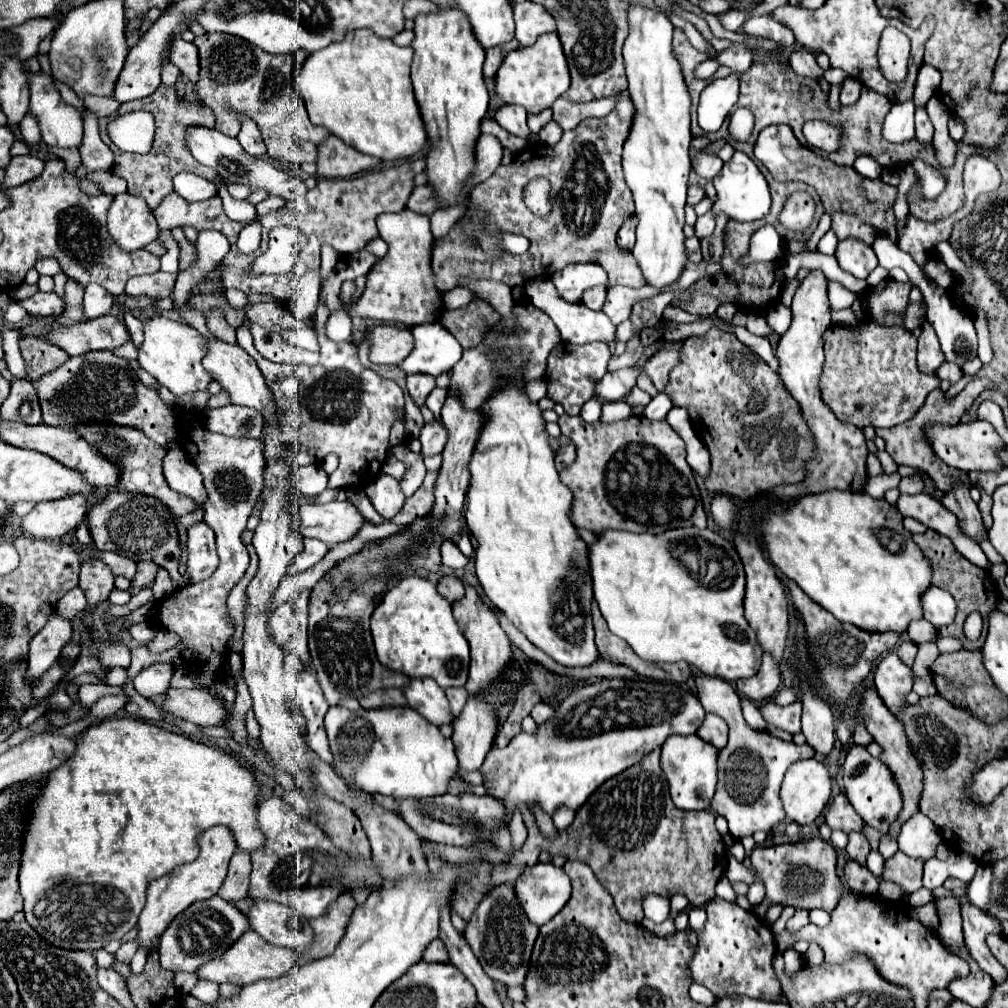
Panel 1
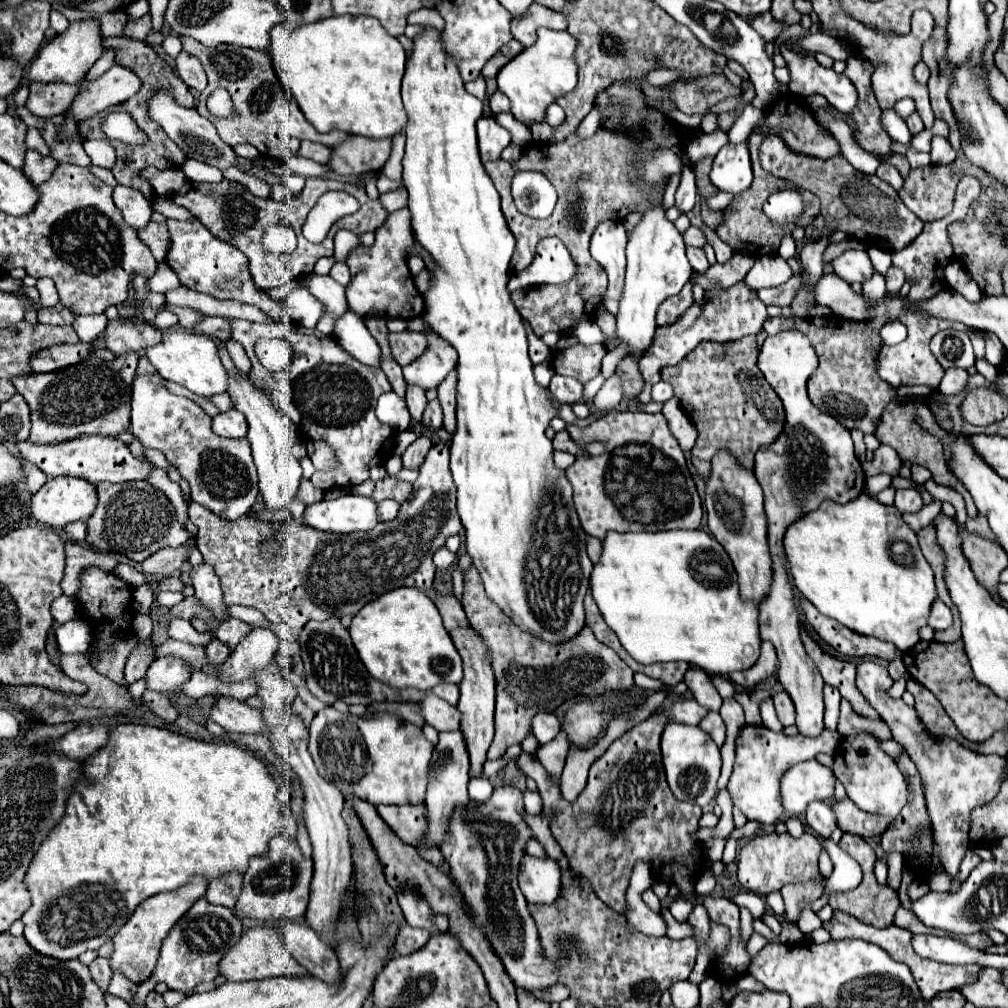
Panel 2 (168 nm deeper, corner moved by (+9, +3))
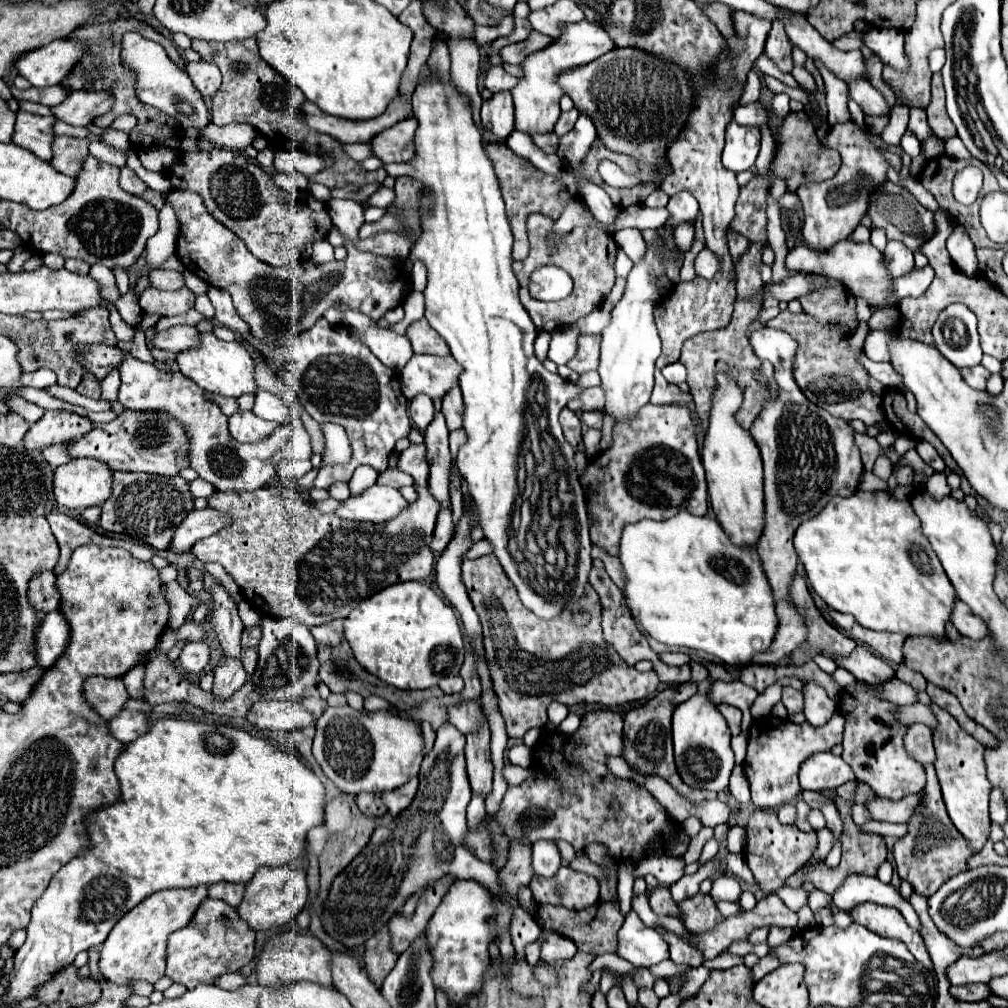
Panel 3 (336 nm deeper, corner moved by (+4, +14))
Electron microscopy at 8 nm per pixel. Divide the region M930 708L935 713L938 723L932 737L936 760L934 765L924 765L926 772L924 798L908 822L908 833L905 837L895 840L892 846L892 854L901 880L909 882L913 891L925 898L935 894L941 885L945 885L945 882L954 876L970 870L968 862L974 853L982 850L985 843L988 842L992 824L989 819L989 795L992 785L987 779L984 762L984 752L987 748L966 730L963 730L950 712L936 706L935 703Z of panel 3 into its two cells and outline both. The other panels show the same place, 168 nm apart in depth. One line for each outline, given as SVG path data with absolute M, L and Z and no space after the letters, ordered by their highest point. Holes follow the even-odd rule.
M935 703L930 708L935 713L938 723L932 740L936 752L934 768L942 790L943 801L955 828L967 839L970 848L976 853L988 842L992 824L989 819L989 795L992 785L987 779L984 762L984 752L987 748L963 730L950 712L936 706Z
M924 765L924 770L924 798L908 822L909 831L906 836L893 843L892 854L901 880L909 882L919 896L929 898L941 885L945 885L945 882L970 870L968 862L974 856L974 850L949 818L934 765Z

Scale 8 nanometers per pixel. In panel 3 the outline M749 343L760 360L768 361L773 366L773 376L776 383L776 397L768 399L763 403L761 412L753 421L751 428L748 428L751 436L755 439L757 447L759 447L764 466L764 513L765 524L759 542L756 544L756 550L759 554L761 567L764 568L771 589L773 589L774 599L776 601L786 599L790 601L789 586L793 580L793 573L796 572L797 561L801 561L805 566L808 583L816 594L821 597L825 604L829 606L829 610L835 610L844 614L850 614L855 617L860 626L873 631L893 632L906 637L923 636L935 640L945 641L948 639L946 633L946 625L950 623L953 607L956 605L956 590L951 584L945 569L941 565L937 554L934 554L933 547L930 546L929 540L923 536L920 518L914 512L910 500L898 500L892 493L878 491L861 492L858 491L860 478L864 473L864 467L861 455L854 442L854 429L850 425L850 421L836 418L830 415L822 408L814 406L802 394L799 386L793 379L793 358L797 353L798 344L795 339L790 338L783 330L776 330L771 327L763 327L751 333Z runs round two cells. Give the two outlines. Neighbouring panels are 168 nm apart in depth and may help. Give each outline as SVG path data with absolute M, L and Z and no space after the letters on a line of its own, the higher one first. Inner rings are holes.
M763 327L751 333L749 343L760 360L768 361L773 366L776 383L776 397L763 403L761 412L748 428L751 436L759 447L764 466L764 513L765 524L756 550L759 554L761 567L764 568L776 601L790 601L789 586L796 572L798 554L794 547L794 534L802 522L817 517L821 510L834 497L848 497L858 491L860 478L864 473L861 455L854 442L854 429L850 421L836 418L822 408L814 406L802 394L793 379L793 358L797 353L798 344L783 330Z
M881 490L855 491L852 496L831 498L817 517L799 525L794 547L798 560L805 566L808 583L829 610L853 615L860 626L873 631L948 639L946 625L956 605L956 590L929 540L923 536L920 518L910 500L898 500L892 493Z

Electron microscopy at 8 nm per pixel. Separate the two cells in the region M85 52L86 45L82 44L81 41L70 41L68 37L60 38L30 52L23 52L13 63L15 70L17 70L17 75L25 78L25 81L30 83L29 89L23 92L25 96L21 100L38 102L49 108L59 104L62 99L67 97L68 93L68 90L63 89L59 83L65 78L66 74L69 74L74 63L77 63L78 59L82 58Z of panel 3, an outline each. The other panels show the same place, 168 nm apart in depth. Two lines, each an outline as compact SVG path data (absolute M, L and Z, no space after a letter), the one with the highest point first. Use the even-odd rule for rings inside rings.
M65 37L23 52L13 66L19 77L29 81L30 87L48 88L59 84L85 52L86 45L81 41L70 41Z
M60 84L56 86L49 86L48 88L35 88L29 87L28 90L25 90L23 98L21 100L30 100L30 102L35 102L39 104L44 104L49 108L59 104L62 99L67 97L68 90L63 89Z

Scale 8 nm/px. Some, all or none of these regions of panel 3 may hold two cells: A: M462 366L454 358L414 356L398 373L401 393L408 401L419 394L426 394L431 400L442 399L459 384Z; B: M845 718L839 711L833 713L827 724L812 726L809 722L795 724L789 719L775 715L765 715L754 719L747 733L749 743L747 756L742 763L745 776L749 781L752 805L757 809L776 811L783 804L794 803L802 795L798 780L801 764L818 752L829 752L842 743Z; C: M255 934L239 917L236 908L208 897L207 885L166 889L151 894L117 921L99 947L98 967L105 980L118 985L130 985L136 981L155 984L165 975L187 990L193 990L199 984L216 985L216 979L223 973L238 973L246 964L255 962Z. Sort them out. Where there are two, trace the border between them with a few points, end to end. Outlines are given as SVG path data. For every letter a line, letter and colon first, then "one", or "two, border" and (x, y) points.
A: one
B: one
C: two, border (208, 897), (198, 906), (187, 923), (173, 931), (166, 939), (165, 974)

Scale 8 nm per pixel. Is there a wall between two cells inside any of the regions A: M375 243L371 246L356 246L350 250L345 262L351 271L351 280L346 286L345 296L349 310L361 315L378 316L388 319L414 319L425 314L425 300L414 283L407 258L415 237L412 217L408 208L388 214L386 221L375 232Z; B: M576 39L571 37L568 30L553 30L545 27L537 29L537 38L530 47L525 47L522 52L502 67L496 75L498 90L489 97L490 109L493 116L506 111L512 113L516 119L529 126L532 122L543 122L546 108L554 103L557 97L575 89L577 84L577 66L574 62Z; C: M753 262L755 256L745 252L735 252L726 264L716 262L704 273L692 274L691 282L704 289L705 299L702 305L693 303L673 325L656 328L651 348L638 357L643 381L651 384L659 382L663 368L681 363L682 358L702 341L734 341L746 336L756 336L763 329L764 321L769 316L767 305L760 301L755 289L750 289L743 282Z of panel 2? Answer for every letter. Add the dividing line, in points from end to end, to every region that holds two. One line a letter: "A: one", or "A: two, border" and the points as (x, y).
A: one
B: two, border (498, 90), (509, 99), (511, 112)
C: two, border (742, 282), (736, 282), (726, 288), (714, 287), (706, 292)

